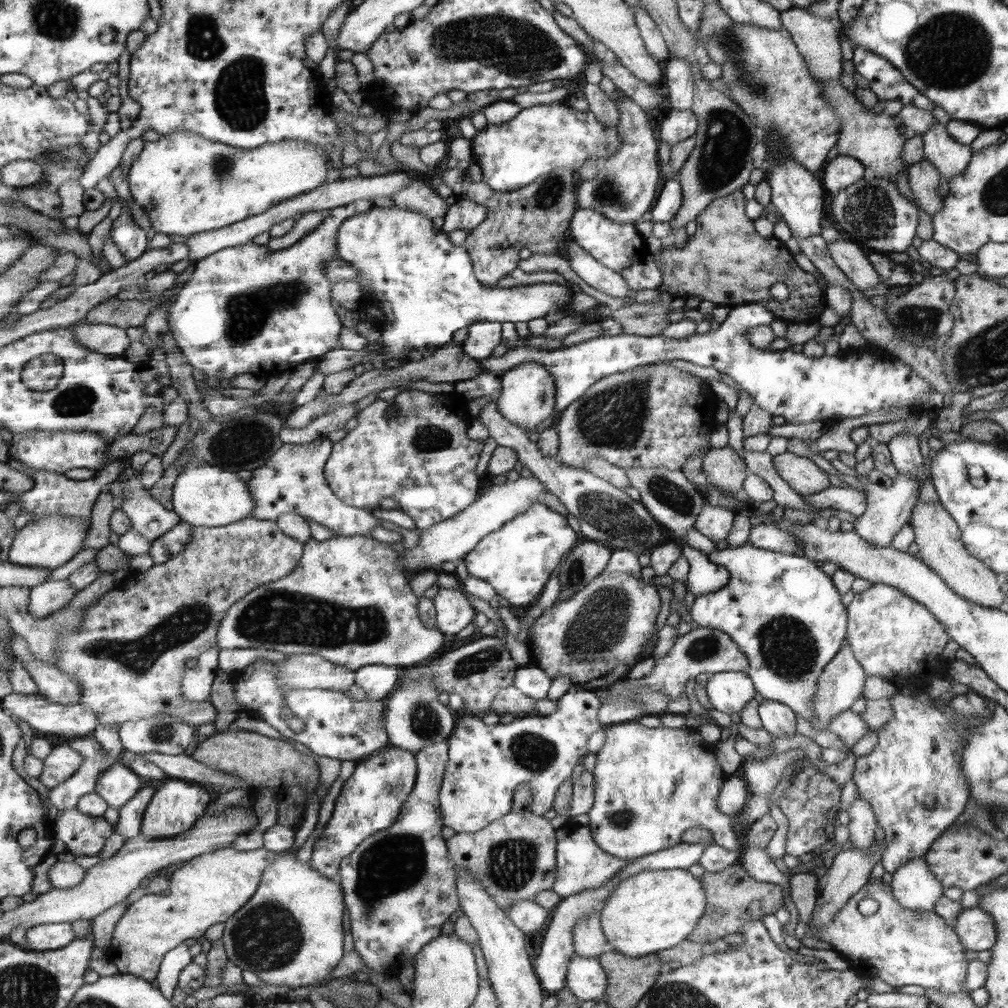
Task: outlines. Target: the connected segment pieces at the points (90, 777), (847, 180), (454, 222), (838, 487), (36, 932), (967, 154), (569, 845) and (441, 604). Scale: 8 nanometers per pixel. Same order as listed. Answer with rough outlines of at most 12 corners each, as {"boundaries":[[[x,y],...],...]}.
{"boundaries":[[[94,732],[68,739],[85,756],[74,775],[49,789],[59,811],[96,791],[107,759]],[[838,155],[819,175],[827,195],[858,182],[864,164]],[[454,198],[442,231],[470,232],[484,223],[485,206]],[[840,483],[804,496],[817,512],[845,510],[857,517],[867,507],[865,493]],[[69,922],[26,931],[32,951],[68,947],[77,938]],[[946,126],[922,134],[924,157],[942,176],[959,175],[972,160],[971,146],[956,142]],[[589,825],[557,829],[561,897],[607,883],[630,861],[600,849]],[[442,584],[436,629],[458,635],[476,616],[461,587]]]}

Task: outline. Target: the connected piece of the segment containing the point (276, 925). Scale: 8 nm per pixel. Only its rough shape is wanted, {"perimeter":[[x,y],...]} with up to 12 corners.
{"perimeter":[[277,853],[224,921],[265,984],[321,982],[344,956],[342,890]]}

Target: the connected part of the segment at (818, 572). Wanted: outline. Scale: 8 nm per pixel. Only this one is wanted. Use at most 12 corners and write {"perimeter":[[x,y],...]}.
{"perimeter":[[717,549],[690,616],[746,655],[765,700],[811,720],[847,611],[815,562]]}

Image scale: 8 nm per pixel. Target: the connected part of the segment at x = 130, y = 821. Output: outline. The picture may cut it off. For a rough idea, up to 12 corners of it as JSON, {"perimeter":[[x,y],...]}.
{"perimeter":[[141,788],[115,825],[126,840],[141,835],[145,810],[157,788]]}

